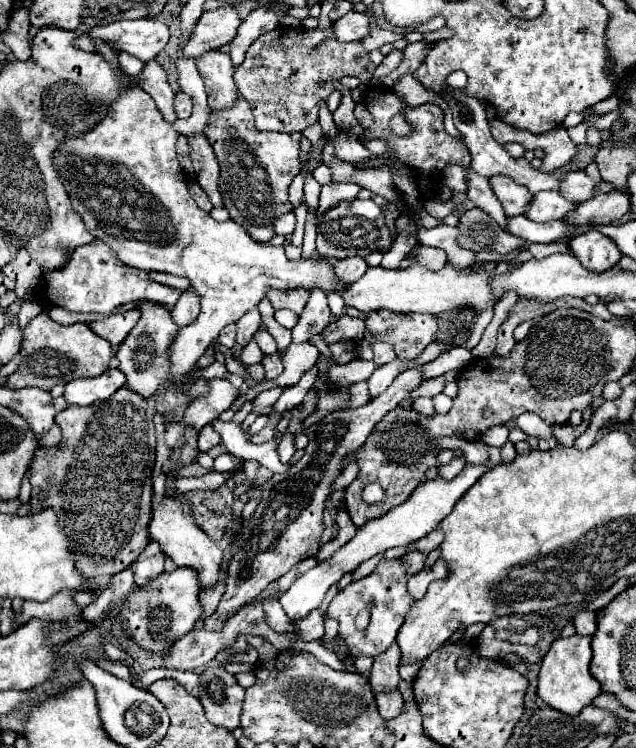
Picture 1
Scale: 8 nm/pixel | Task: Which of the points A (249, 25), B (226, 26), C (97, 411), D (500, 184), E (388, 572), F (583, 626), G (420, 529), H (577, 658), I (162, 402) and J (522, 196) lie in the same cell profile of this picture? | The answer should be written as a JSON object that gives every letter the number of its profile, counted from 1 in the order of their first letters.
{"A":1,"B":2,"C":3,"D":4,"E":5,"F":6,"G":7,"H":8,"I":9,"J":4}

